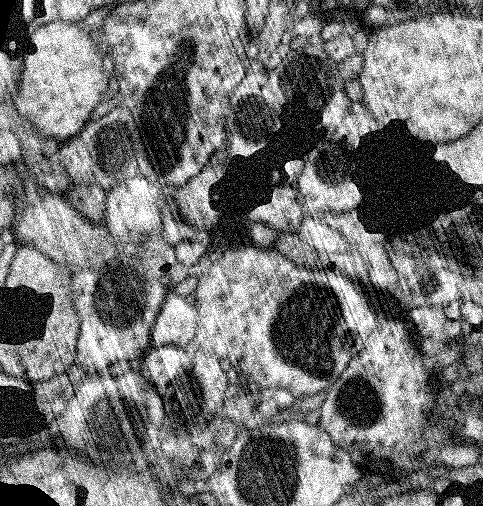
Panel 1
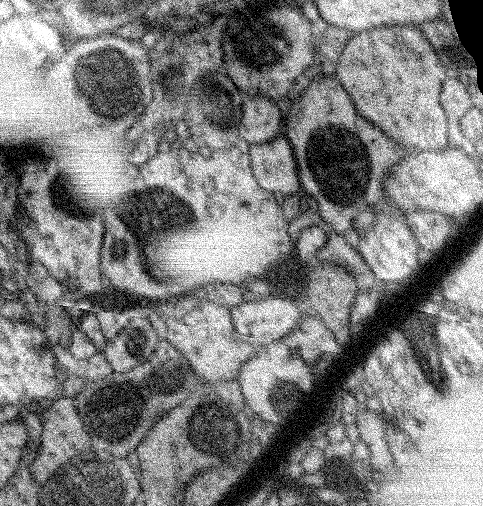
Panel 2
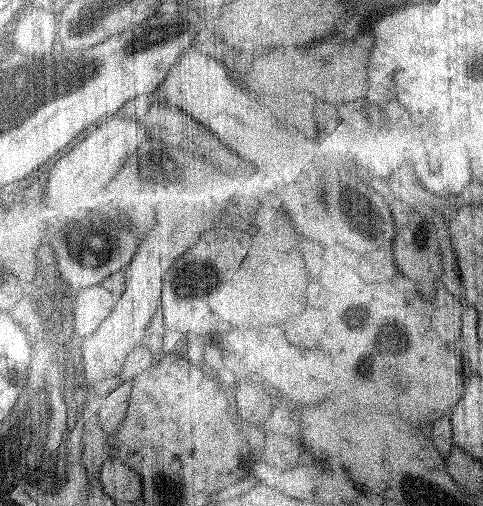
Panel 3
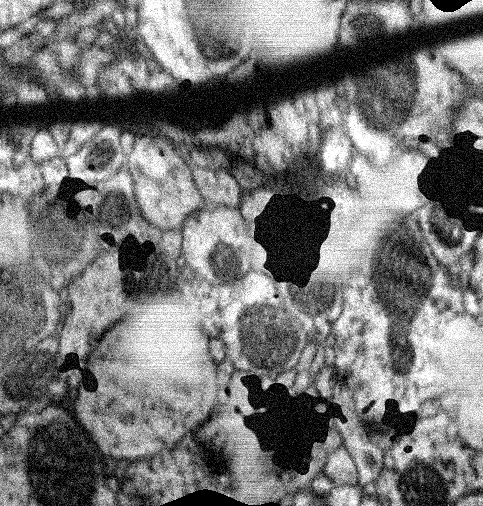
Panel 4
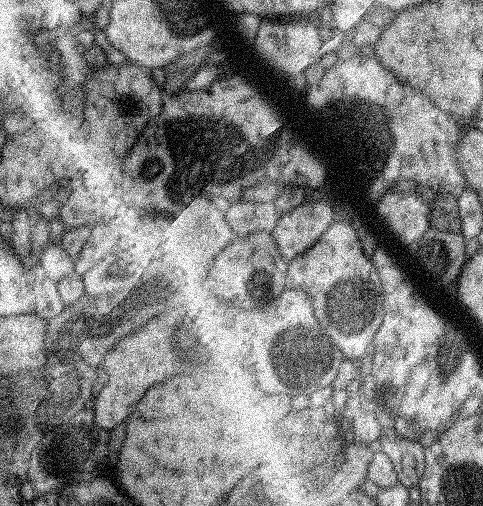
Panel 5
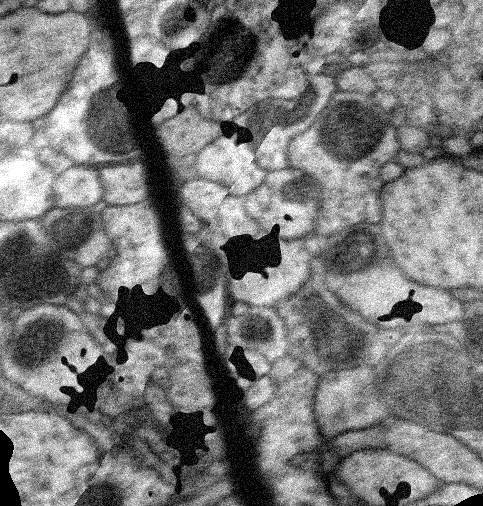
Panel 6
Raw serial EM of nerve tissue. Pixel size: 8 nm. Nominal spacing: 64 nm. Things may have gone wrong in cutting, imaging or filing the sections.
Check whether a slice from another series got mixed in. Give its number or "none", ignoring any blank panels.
3

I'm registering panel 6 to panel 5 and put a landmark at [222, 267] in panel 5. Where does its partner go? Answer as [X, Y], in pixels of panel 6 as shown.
[291, 229]

